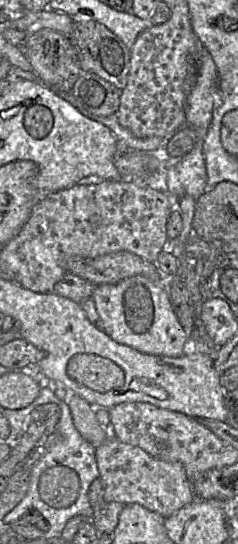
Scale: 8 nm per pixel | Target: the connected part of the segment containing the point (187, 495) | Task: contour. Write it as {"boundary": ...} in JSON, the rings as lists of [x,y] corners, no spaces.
{"boundary":[[[113,435],[95,447],[95,456],[107,502],[123,505],[136,503],[168,518],[197,499],[192,482],[179,462],[152,457],[141,448],[123,443]]]}

